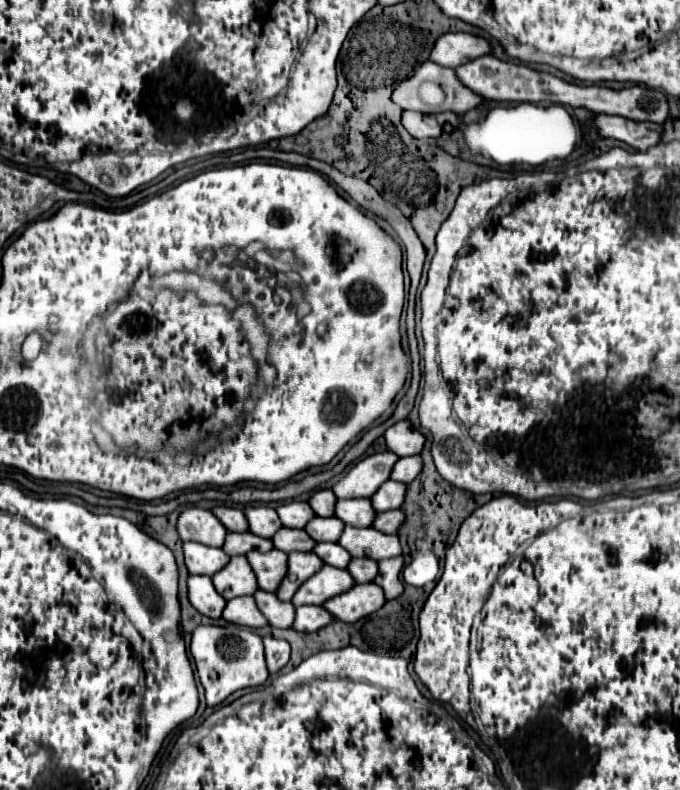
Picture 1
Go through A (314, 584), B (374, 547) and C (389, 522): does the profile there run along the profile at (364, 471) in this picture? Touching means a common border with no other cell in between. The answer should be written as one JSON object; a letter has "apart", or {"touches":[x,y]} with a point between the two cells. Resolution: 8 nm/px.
{"A":"apart","B":"apart","C":"apart"}

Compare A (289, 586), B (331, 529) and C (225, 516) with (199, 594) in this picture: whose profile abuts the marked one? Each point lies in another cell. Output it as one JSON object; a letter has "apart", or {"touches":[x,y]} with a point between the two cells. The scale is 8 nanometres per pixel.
{"A":"apart","B":"apart","C":"apart"}

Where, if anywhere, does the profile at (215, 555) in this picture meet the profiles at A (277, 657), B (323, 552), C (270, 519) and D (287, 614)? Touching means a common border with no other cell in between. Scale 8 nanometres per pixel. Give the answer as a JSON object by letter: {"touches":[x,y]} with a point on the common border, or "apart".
{"A":"apart","B":"apart","C":"apart","D":"apart"}

